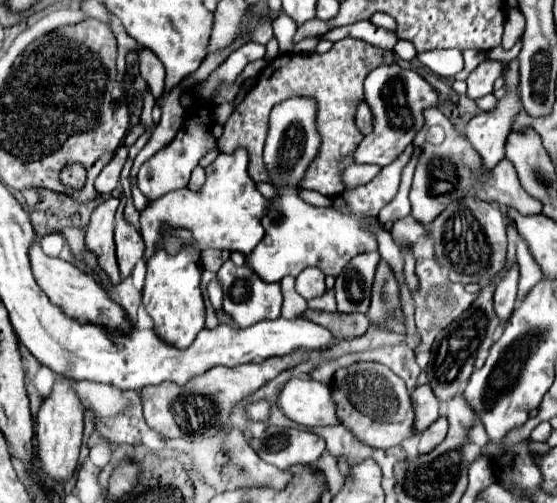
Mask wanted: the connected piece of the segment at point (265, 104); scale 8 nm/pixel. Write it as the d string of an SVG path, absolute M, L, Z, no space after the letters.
M340 39L324 55L320 53L278 55L262 69L262 73L256 79L256 85L250 89L250 93L242 99L242 103L234 109L234 113L226 121L224 133L218 139L218 149L222 153L232 153L236 147L246 147L250 153L250 167L248 167L250 177L256 183L270 183L270 175L266 171L266 165L262 163L262 149L268 135L270 111L274 105L290 97L310 97L318 105L316 127L322 143L320 143L318 155L308 165L306 175L298 185L302 189L314 189L326 197L340 195L344 187L338 175L342 167L348 167L352 163L354 147L358 147L358 143L362 141L362 133L354 125L356 105L364 99L362 81L372 69L380 65L390 65L392 61L394 61L394 55L390 51L382 51L374 45L362 43L360 39Z

